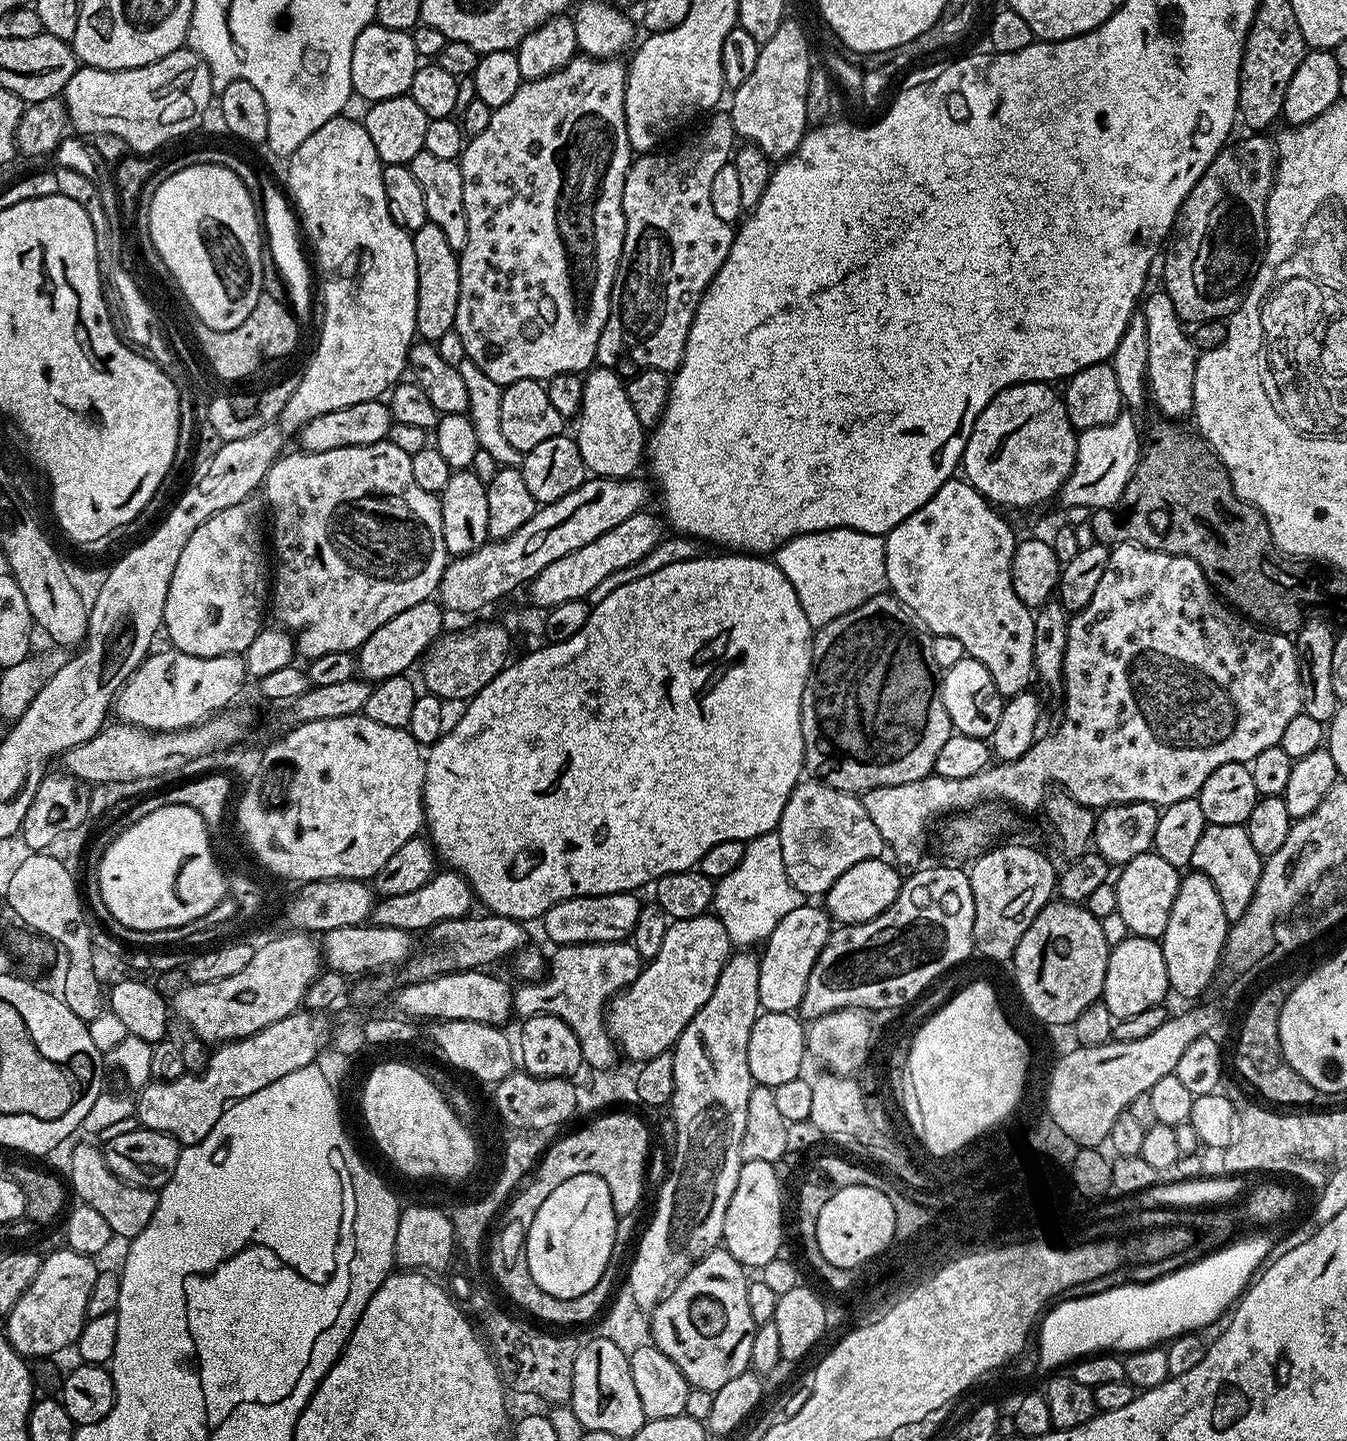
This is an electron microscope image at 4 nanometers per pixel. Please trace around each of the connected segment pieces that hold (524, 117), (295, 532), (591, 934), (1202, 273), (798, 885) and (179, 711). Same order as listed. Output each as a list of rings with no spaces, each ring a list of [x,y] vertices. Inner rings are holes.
[[[568,14],[551,16],[541,28],[536,28],[530,34],[526,34],[526,38],[522,38],[522,42],[514,51],[518,58],[518,70],[522,70],[524,80],[527,82],[521,83],[518,94],[514,94],[514,98],[510,98],[506,106],[498,106],[492,110],[492,117],[486,130],[482,130],[482,134],[471,137],[465,143],[464,153],[460,155],[458,161],[462,170],[462,198],[466,198],[468,233],[466,246],[458,253],[460,289],[454,331],[462,338],[465,357],[472,360],[474,366],[482,370],[482,374],[494,378],[494,382],[498,382],[501,386],[507,386],[519,380],[546,382],[558,374],[571,372],[584,374],[596,364],[598,338],[602,334],[602,326],[606,326],[612,283],[616,277],[616,267],[620,264],[624,241],[624,211],[622,210],[624,179],[634,159],[626,134],[624,99],[628,69],[623,59],[595,60],[592,56],[578,54],[574,22]]]
[[[387,439],[379,440],[376,444],[350,446],[338,450],[295,451],[289,451],[273,462],[262,485],[263,503],[267,511],[268,508],[272,511],[270,548],[274,553],[274,579],[270,584],[270,612],[280,619],[277,621],[283,627],[294,633],[301,657],[304,655],[304,658],[311,658],[335,652],[355,653],[366,642],[366,638],[370,638],[370,634],[378,630],[378,626],[390,622],[390,618],[402,614],[402,610],[410,610],[410,606],[418,606],[418,602],[433,599],[437,595],[440,579],[450,559],[442,534],[440,497],[437,493],[422,490],[422,486],[414,482],[414,473],[410,471],[412,457],[406,454],[406,450],[398,450],[398,446],[394,446]]]
[[[615,892],[601,896],[566,898],[544,912],[542,917],[544,932],[556,946],[628,940],[638,922],[638,914],[642,907],[642,900],[638,897],[639,895],[631,892]]]
[[[1248,134],[1245,140],[1233,139],[1224,145],[1224,149],[1217,154],[1214,162],[1210,162],[1210,166],[1202,174],[1202,178],[1194,186],[1194,190],[1190,190],[1190,194],[1182,202],[1182,206],[1176,215],[1176,221],[1172,224],[1172,231],[1166,241],[1166,247],[1162,252],[1162,264],[1164,260],[1164,284],[1163,291],[1168,293],[1170,302],[1174,302],[1174,310],[1180,315],[1181,321],[1192,324],[1204,324],[1207,320],[1220,320],[1232,315],[1237,308],[1244,302],[1244,297],[1256,277],[1256,269],[1260,267],[1261,259],[1264,255],[1264,245],[1268,243],[1268,223],[1266,222],[1266,206],[1268,205],[1268,195],[1272,189],[1272,182],[1276,179],[1276,166],[1278,163],[1278,152],[1272,144],[1267,140],[1264,134]]]
[[[815,778],[801,779],[786,802],[786,810],[782,810],[780,819],[780,841],[782,842],[782,862],[786,862],[786,874],[790,882],[805,898],[820,898],[825,892],[858,862],[875,860],[883,857],[886,845],[882,834],[870,822],[870,814],[866,814],[864,801],[859,795],[831,788],[829,784],[821,784]]]
[[[159,650],[153,651],[143,662],[138,666],[138,670],[134,670],[134,674],[128,681],[125,682],[123,688],[120,689],[115,701],[114,701],[114,712],[116,712],[121,721],[125,724],[136,724],[140,728],[148,728],[152,732],[177,732],[183,728],[193,728],[195,724],[200,724],[203,720],[208,719],[209,716],[227,709],[228,704],[240,691],[244,688],[244,683],[250,680],[248,671],[246,670],[246,662],[244,661],[243,655],[231,652],[230,654],[222,654],[221,656],[191,656],[185,652],[178,652],[175,650],[167,650],[168,652],[159,652]]]

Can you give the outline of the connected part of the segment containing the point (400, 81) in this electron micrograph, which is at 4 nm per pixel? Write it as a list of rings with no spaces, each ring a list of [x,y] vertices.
[[[377,22],[367,24],[354,38],[354,54],[350,58],[352,91],[364,102],[375,102],[403,96],[411,89],[418,67],[411,31],[387,29]]]

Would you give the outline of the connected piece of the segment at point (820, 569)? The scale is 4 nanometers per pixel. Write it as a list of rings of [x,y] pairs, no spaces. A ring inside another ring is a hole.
[[[831,528],[825,532],[795,536],[776,549],[774,562],[780,567],[782,574],[786,574],[790,586],[794,586],[794,594],[798,594],[802,614],[806,614],[806,622],[810,622],[813,630],[825,628],[830,622],[834,622],[834,618],[850,614],[850,610],[858,610],[862,602],[881,595],[888,588],[884,542],[884,536],[866,534],[853,528]]]

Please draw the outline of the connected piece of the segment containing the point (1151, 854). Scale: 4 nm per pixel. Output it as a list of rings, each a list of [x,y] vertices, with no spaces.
[[[1149,850],[1138,854],[1138,858],[1123,865],[1119,872],[1120,877],[1115,877],[1114,880],[1118,894],[1116,911],[1122,914],[1129,933],[1151,940],[1163,937],[1166,922],[1170,918],[1170,906],[1174,906],[1174,898],[1178,894],[1182,879],[1181,869],[1170,866],[1166,858],[1162,858],[1154,850]]]

